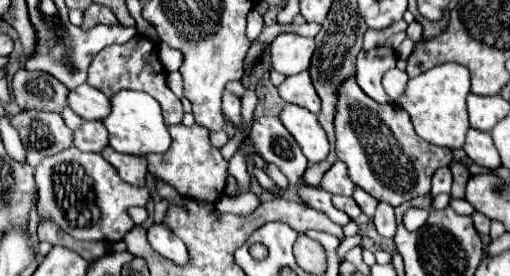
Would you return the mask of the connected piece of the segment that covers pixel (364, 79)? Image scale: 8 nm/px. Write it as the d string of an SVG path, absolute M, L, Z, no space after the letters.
M375 47L357 55L357 83L377 103L391 101L381 85L381 77L385 71L395 67L395 61L397 55L389 47Z

